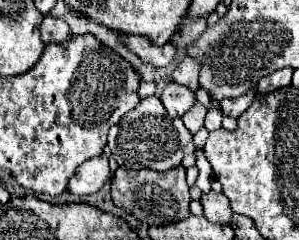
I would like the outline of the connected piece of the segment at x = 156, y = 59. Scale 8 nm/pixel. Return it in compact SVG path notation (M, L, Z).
M122 36L122 40L132 52L136 52L142 60L154 66L168 66L176 56L176 46L172 42L166 42L164 46L156 46L146 36L126 36L126 38Z

